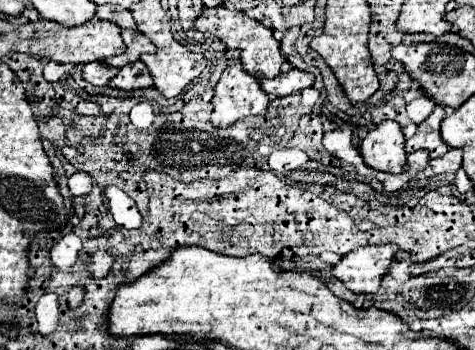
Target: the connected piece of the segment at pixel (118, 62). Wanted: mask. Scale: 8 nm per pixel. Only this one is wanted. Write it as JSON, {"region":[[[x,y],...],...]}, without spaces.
{"region":[[[124,29],[122,39],[126,43],[126,51],[114,59],[104,59],[104,63],[108,63],[110,67],[124,67],[132,61],[138,61],[142,53],[154,53],[156,51],[156,47],[150,43],[150,39],[136,29]]]}

